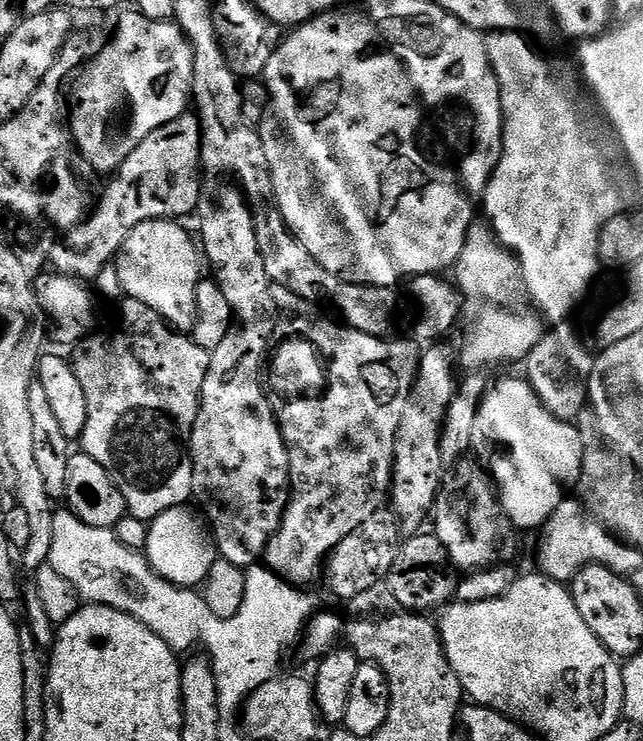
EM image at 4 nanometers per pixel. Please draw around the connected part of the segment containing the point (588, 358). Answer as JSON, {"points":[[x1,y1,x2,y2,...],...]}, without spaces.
{"points":[[571,323,557,324,545,332,544,337,530,350,526,357,528,384,538,394,542,406,560,420,575,421,588,404,588,379,594,363,593,353,588,353,580,336,571,328]]}

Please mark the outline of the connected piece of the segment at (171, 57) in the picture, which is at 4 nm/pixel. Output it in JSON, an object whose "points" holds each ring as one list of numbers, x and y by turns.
{"points":[[129,10,120,20,120,25,116,28,116,33,110,36,104,47,88,61,86,67,75,77,76,85,72,88,72,108,76,112,80,112,80,152,84,155,84,160,96,172,115,173,116,169,122,166,122,162,126,162,126,158,134,150,134,146,138,146,138,142,145,140,150,134,154,134,154,130,158,130,162,126,166,126,166,122,174,122,174,118,178,118,181,114,189,111,190,101,192,98,192,79,194,78,194,54,190,42,186,38,186,34,182,34,182,30,172,20,163,20,162,22,154,22,146,18,141,12]]}

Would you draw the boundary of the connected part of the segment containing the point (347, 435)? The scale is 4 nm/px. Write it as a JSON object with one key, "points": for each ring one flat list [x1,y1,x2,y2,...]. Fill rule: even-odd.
{"points":[[280,285,272,286,270,298,274,301,281,325,289,326,291,335,305,335,327,362,326,387,321,400,302,396,302,399,292,400,284,409,279,409,282,438,286,442,290,458,290,495,280,529,270,538,262,557,268,571,275,572,289,584,308,586,315,576,317,579,321,575,322,565,334,546,338,546,342,538,354,534,354,530,358,530,358,526,362,526,362,522,366,522,370,514,385,507,389,499,392,490,392,455,398,434,398,422,402,422,410,390,416,381,422,348,415,339,396,340,397,338,364,334,334,318,318,320,310,328,307,314,309,301]]}

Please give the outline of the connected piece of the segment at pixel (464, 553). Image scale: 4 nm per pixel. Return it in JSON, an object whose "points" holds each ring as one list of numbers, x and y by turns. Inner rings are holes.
{"points":[[461,459,451,469,436,498,435,520,434,535,442,542,442,546,446,546,446,554,457,569,490,568,494,564,503,564,513,559,511,556,516,552,517,529,513,528,505,516,503,505,490,487,487,471,475,459]]}

